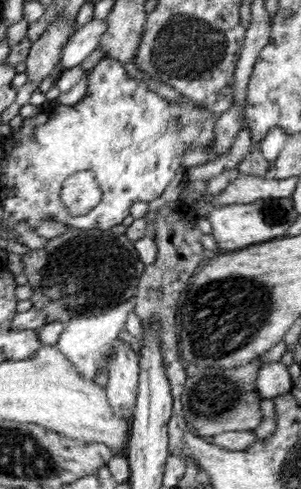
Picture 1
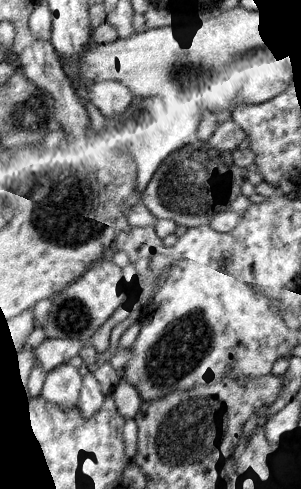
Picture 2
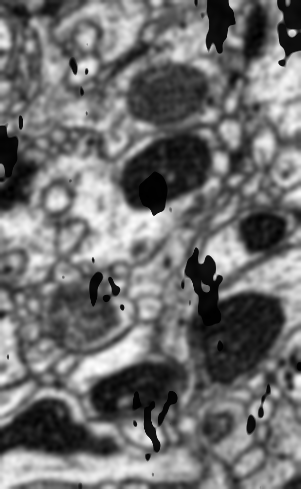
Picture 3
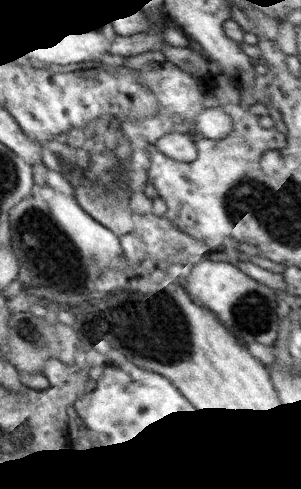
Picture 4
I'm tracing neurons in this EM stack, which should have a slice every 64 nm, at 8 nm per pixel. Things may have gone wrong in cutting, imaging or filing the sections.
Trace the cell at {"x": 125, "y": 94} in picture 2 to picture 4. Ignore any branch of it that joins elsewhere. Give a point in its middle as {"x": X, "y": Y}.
{"x": 2, "y": 271}

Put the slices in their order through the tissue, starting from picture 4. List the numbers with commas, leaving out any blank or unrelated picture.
4, 3, 2, 1

